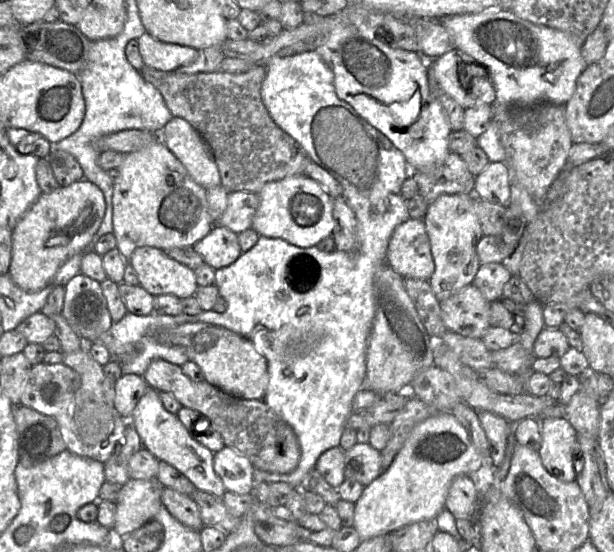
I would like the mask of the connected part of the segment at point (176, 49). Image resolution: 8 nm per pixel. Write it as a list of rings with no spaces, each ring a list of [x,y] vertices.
[[[144,33],[138,39],[139,51],[145,66],[164,72],[173,72],[191,64],[198,55],[192,47],[166,43]]]

